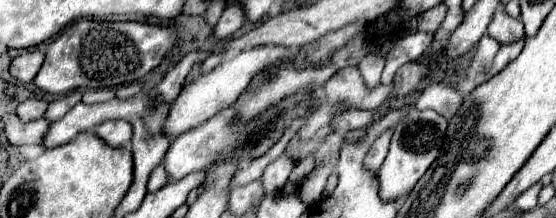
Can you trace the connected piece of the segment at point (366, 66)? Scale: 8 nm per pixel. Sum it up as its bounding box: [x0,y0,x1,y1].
[359,52,385,88]

